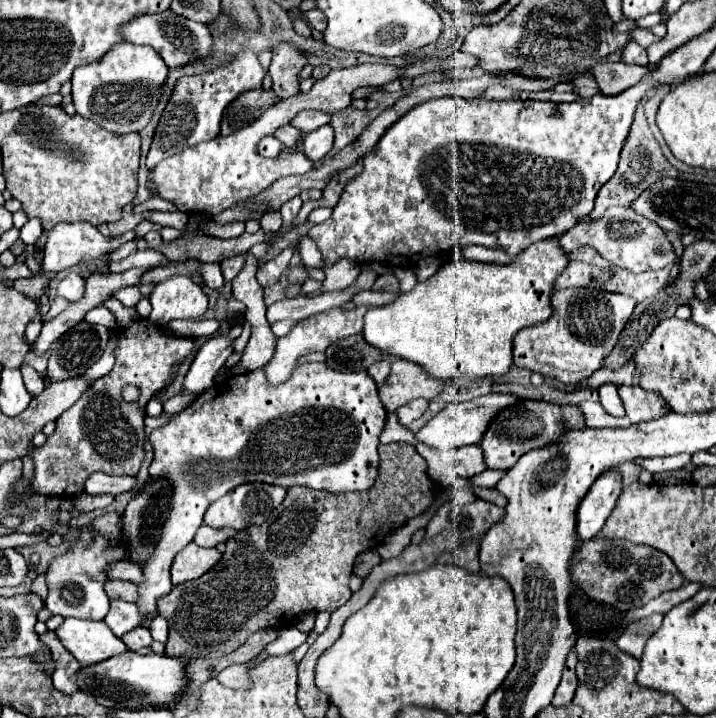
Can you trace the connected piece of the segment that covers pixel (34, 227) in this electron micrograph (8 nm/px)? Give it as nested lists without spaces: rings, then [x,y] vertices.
[[[28,220],[20,232],[22,232],[22,234],[20,234],[22,242],[24,242],[24,244],[32,244],[32,246],[34,246],[34,244],[38,242],[38,238],[42,236],[40,220]]]

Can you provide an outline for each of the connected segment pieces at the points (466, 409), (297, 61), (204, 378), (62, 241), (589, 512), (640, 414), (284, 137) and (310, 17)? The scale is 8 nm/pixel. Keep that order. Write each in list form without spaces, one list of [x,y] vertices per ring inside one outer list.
[[[486,394],[486,396],[478,396],[470,402],[462,402],[462,404],[448,404],[442,412],[438,412],[418,434],[416,438],[424,444],[430,444],[432,448],[460,448],[460,446],[470,446],[470,444],[478,444],[478,440],[482,440],[484,432],[488,430],[490,422],[500,414],[500,410],[514,406],[520,398],[512,396],[512,394]]]
[[[284,42],[274,50],[270,76],[272,76],[272,90],[278,98],[290,98],[300,92],[298,72],[306,66],[306,56],[298,52],[292,44]]]
[[[235,324],[228,334],[216,334],[198,348],[184,380],[184,392],[200,394],[214,384],[214,376],[220,368],[224,368],[228,356],[232,354],[232,342],[241,332],[242,325]]]
[[[58,224],[56,228],[46,232],[48,240],[44,246],[44,260],[42,260],[42,268],[39,273],[46,272],[62,272],[68,270],[76,264],[82,262],[90,262],[96,258],[102,258],[106,254],[110,254],[112,250],[116,250],[118,246],[122,246],[126,242],[126,238],[106,238],[100,234],[100,230],[92,224]]]
[[[608,472],[608,476],[600,476],[596,484],[588,490],[576,510],[576,534],[578,542],[592,540],[604,526],[606,518],[610,516],[622,488],[620,488],[620,474]]]
[[[618,386],[618,396],[624,404],[624,410],[632,424],[648,422],[652,418],[660,418],[666,414],[666,404],[656,394],[644,392],[640,386]]]
[[[284,126],[274,132],[274,138],[278,138],[284,146],[296,146],[300,136],[302,136],[302,130],[298,130],[294,126]]]
[[[318,8],[308,10],[308,12],[306,12],[306,20],[308,20],[308,24],[310,24],[314,30],[318,30],[318,32],[322,32],[322,30],[326,28],[326,16],[324,16],[322,12],[318,12]]]

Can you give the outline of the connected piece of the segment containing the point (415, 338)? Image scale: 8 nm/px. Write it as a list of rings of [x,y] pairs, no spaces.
[[[558,238],[532,244],[508,264],[482,264],[466,260],[448,262],[426,282],[418,282],[406,294],[398,294],[392,304],[368,310],[364,316],[364,338],[368,344],[392,356],[424,366],[432,378],[474,380],[484,376],[504,376],[512,366],[514,334],[524,326],[546,322],[552,316],[550,296],[554,290],[554,280],[568,266],[568,262],[570,254],[560,248]]]

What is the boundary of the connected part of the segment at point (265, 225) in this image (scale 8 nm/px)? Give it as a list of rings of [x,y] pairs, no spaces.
[[[280,212],[264,214],[264,216],[260,218],[260,228],[262,228],[266,234],[274,234],[276,230],[280,230]]]

